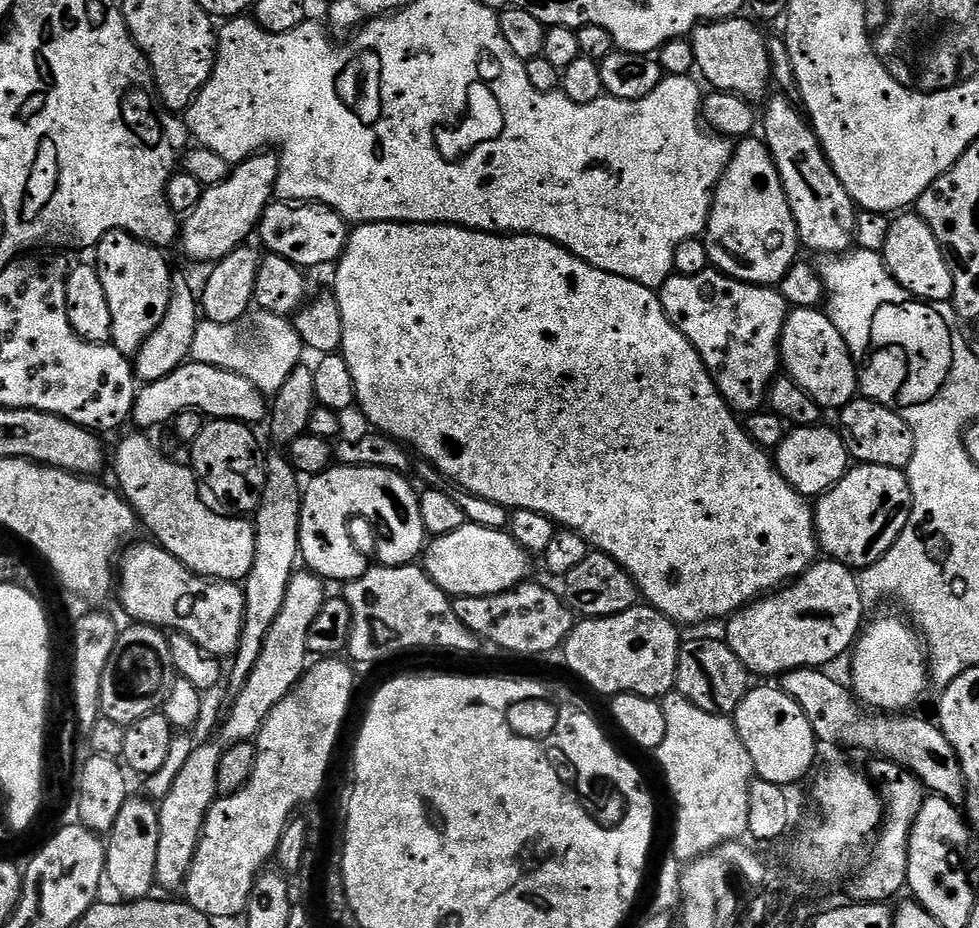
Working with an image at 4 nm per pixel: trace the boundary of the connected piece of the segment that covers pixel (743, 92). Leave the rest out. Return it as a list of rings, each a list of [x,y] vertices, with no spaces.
[[[733,18],[701,24],[692,33],[690,39],[694,46],[696,68],[713,84],[711,87],[717,92],[732,93],[749,102],[763,101],[772,78],[768,42],[765,33],[760,33],[751,19],[744,19]]]

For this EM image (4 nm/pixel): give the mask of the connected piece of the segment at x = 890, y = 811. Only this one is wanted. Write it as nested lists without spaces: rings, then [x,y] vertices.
[[[875,759],[871,761],[868,774],[871,779],[882,778],[880,785],[881,797],[885,805],[885,819],[880,833],[877,835],[874,846],[874,854],[871,856],[864,879],[854,883],[848,890],[850,898],[857,903],[891,901],[900,890],[905,889],[908,880],[909,862],[909,834],[913,822],[917,820],[918,812],[924,805],[926,789],[919,779],[907,768],[898,763],[890,763],[888,760]]]

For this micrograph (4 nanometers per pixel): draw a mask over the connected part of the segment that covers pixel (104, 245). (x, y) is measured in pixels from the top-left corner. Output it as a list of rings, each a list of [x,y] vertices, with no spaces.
[[[114,230],[103,236],[96,243],[94,255],[98,278],[102,278],[102,287],[106,289],[106,302],[110,302],[110,343],[122,355],[135,357],[143,343],[158,329],[170,305],[174,281],[168,269],[168,260],[156,245],[122,230]]]

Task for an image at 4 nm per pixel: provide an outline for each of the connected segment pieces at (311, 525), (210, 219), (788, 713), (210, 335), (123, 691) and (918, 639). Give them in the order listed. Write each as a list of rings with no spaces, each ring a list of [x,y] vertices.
[[[330,466],[324,472],[319,472],[318,475],[311,477],[307,481],[306,487],[303,489],[302,495],[304,501],[302,502],[302,514],[300,515],[300,554],[303,563],[307,565],[311,571],[315,572],[317,576],[323,578],[325,581],[331,582],[331,580],[341,580],[341,582],[347,582],[350,580],[356,580],[363,572],[367,572],[370,567],[370,561],[360,553],[360,548],[356,545],[356,540],[352,537],[352,528],[348,523],[357,516],[360,520],[365,520],[366,523],[372,527],[372,540],[376,543],[376,556],[381,565],[395,566],[398,564],[412,564],[413,561],[423,553],[426,547],[426,533],[422,526],[422,514],[420,513],[420,498],[417,489],[412,489],[408,485],[407,475],[391,472],[385,468],[349,468],[347,466]]]
[[[261,150],[249,160],[244,160],[229,171],[228,177],[220,184],[205,187],[202,198],[193,212],[188,213],[182,224],[182,244],[184,252],[192,260],[201,260],[204,266],[226,258],[234,249],[241,247],[248,235],[257,231],[266,206],[273,203],[276,179],[280,173],[280,158],[275,151]]]
[[[779,686],[749,690],[736,707],[734,723],[742,738],[742,746],[746,746],[746,754],[750,754],[752,771],[759,779],[789,786],[798,783],[811,770],[818,741],[810,726],[810,718],[802,714],[802,706],[798,706],[798,702]]]
[[[256,310],[239,320],[237,324],[219,324],[201,319],[197,326],[197,333],[194,334],[191,359],[197,364],[209,364],[225,368],[234,374],[242,374],[242,378],[248,378],[250,382],[254,382],[258,391],[264,393],[265,397],[271,398],[278,390],[282,390],[286,378],[290,378],[292,371],[301,367],[300,355],[305,355],[305,352],[304,343],[298,338],[291,319]]]
[[[133,623],[116,637],[114,654],[106,662],[106,670],[101,672],[100,710],[110,722],[125,726],[146,718],[146,714],[159,712],[164,707],[168,689],[174,686],[177,674],[174,662],[168,658],[168,636],[151,624]]]
[[[880,616],[872,625],[869,623],[856,637],[850,652],[850,687],[856,699],[869,709],[889,714],[904,714],[915,709],[912,707],[930,688],[928,658],[922,637],[907,619],[897,616]]]

